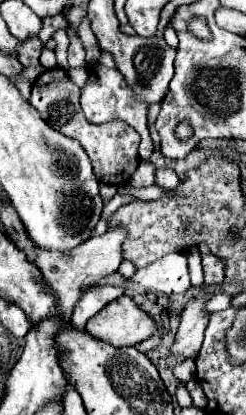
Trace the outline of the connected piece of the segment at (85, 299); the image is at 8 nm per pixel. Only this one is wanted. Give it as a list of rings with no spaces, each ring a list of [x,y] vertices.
[[[97,285],[91,287],[83,293],[81,301],[75,305],[73,317],[71,317],[71,327],[77,331],[85,329],[85,323],[97,313],[101,311],[107,303],[115,301],[117,297],[121,297],[125,293],[125,285],[115,287],[115,285]]]

